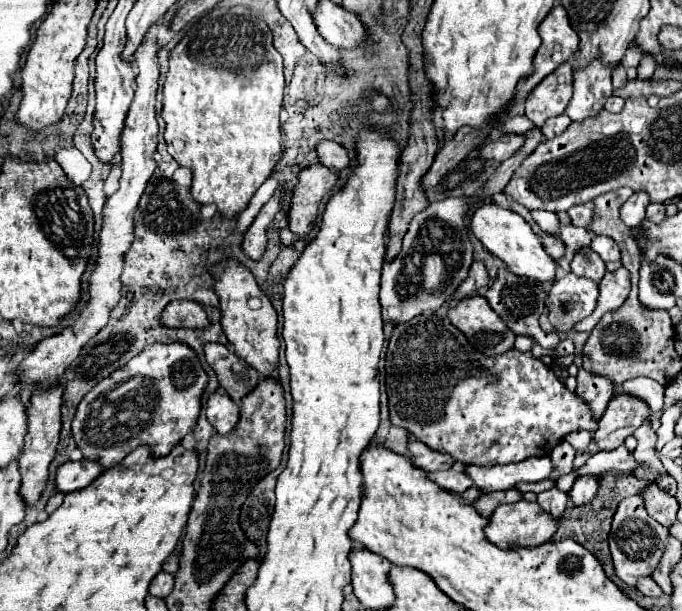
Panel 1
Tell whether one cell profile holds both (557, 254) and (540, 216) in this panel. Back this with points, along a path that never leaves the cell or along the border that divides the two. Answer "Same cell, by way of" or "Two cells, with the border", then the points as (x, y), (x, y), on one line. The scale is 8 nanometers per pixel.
Two cells, with the border (541, 231), (549, 233), (552, 237), (560, 237)

